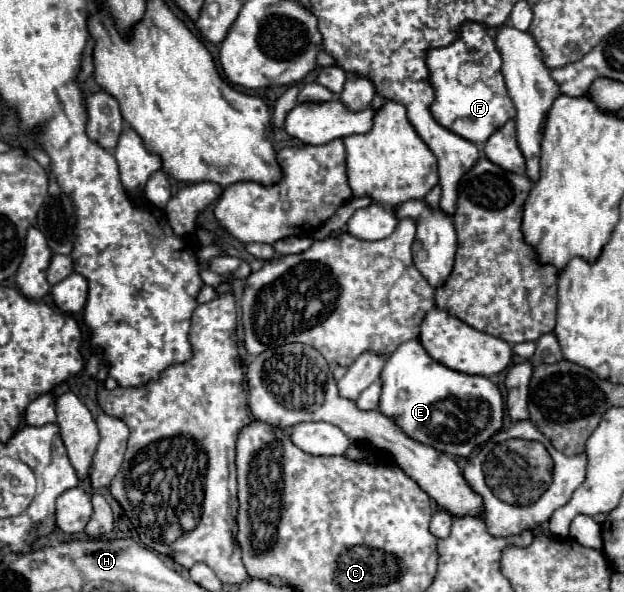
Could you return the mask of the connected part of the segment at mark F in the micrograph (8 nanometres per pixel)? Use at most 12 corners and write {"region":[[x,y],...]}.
{"region":[[489,31],[427,49],[431,115],[471,143],[515,117]]}

